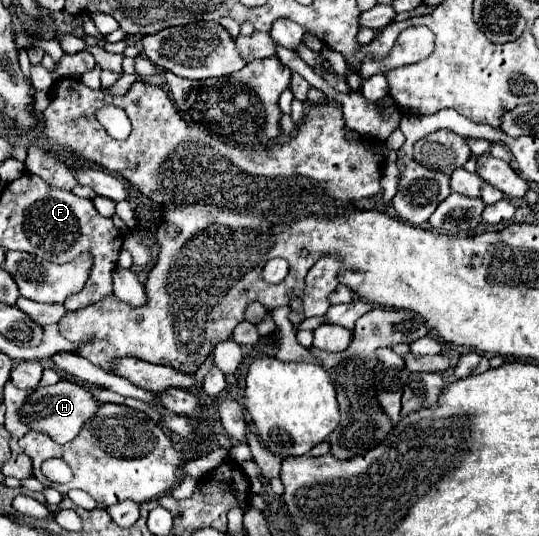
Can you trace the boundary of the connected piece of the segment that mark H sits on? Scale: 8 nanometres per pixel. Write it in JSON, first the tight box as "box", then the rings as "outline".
{"box":[20,379,98,445],"outline":[[[62,379],[50,387],[36,387],[26,399],[24,407],[20,409],[20,415],[32,431],[40,431],[50,439],[54,439],[56,443],[64,445],[78,435],[80,427],[90,421],[90,415],[94,415],[96,409],[98,409],[98,403],[88,389],[80,387],[78,383]]]}

